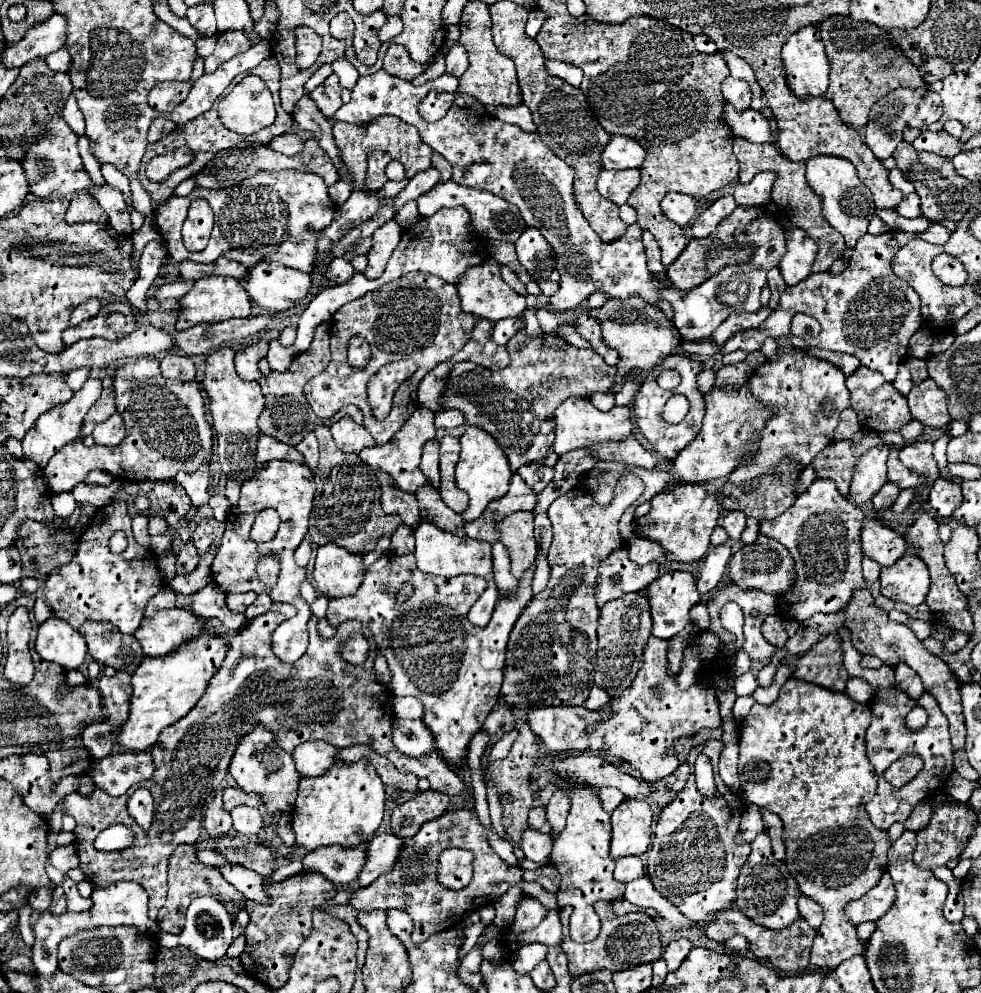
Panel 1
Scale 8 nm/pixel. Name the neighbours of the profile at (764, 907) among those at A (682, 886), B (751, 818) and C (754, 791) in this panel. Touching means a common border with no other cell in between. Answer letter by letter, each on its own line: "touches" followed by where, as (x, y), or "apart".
A: touches (739, 874)
B: touches (757, 835)
C: touches (793, 876)

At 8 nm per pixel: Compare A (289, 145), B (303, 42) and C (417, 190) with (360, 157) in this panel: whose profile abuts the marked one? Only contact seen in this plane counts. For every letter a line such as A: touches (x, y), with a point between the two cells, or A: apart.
A: apart
B: apart
C: touches (420, 170)

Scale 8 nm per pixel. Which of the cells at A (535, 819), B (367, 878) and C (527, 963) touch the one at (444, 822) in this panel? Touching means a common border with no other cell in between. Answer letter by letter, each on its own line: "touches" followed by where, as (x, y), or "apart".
A: apart
B: touches (389, 868)
C: apart

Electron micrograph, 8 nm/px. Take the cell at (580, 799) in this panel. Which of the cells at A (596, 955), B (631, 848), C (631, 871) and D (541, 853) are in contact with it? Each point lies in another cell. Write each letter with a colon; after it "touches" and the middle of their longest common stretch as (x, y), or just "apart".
A: touches (595, 912)
B: touches (610, 838)
C: touches (613, 874)
D: touches (551, 849)

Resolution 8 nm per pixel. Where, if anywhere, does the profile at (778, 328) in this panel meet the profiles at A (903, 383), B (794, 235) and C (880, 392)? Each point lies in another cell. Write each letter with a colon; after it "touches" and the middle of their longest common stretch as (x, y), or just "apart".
A: touches (898, 371)
B: touches (800, 281)
C: touches (877, 371)

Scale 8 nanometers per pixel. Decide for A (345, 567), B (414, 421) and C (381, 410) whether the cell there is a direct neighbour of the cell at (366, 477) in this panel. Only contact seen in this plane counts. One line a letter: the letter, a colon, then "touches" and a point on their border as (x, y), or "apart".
A: touches (340, 546)
B: touches (364, 461)
C: apart

